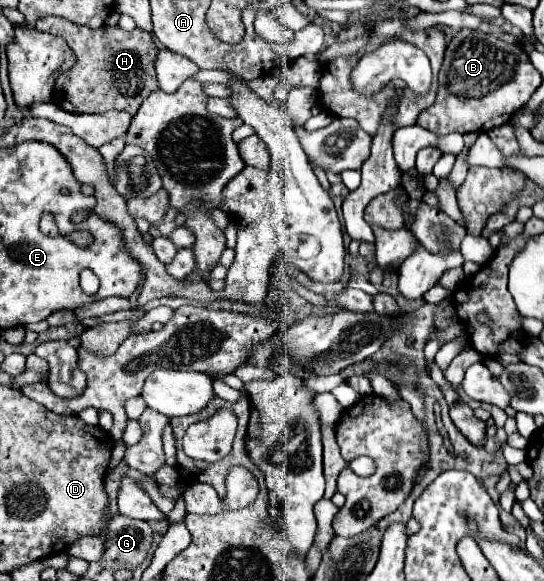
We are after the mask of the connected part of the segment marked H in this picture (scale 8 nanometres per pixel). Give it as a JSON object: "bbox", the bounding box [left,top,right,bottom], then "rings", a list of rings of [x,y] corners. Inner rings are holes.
{"bbox":[35,17,159,113],"rings":[[[41,17],[35,25],[39,31],[49,31],[57,37],[63,37],[77,61],[75,65],[57,79],[53,91],[53,103],[69,113],[103,113],[109,109],[137,113],[143,99],[159,89],[155,75],[157,45],[153,37],[141,29],[123,31],[121,27],[103,25],[99,29],[89,29],[85,25],[73,25],[61,17]]]}

